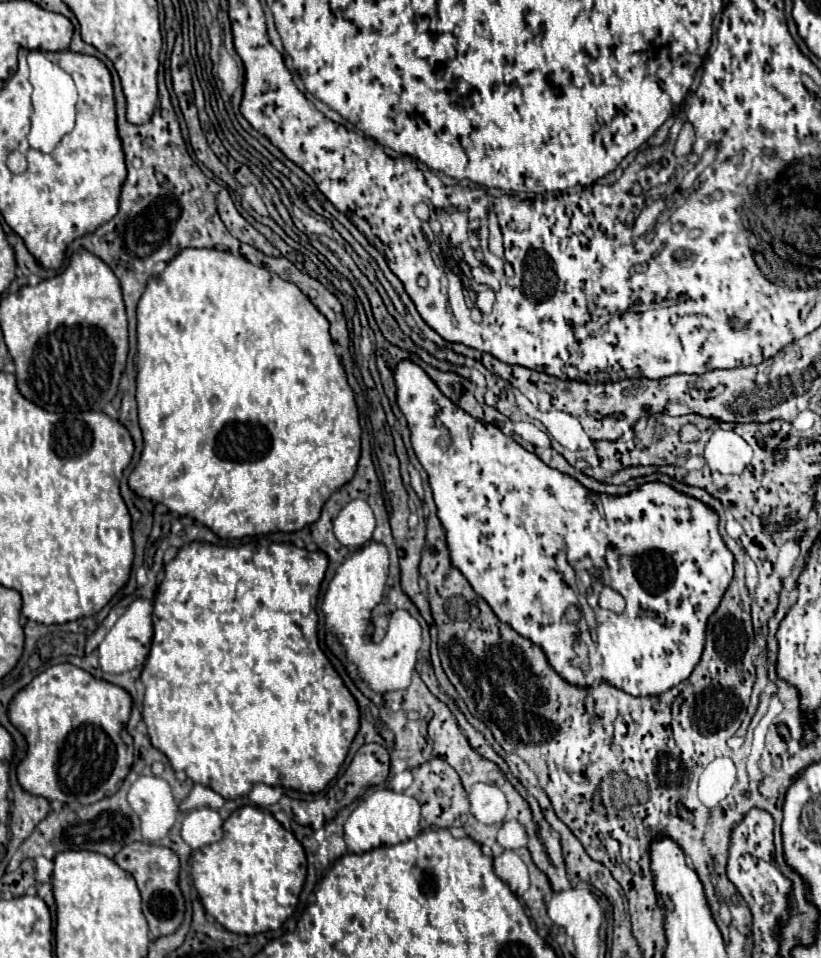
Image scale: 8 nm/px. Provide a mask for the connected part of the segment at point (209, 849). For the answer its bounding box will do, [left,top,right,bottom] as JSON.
[192,807,306,935]

